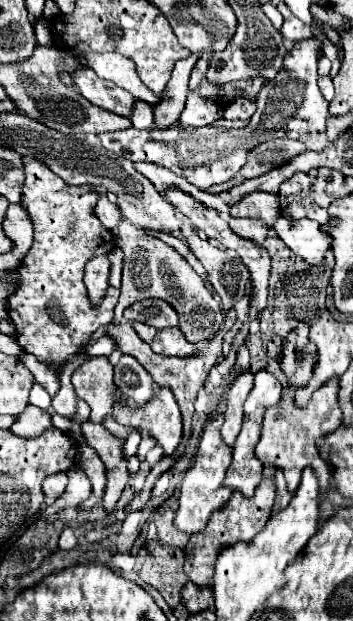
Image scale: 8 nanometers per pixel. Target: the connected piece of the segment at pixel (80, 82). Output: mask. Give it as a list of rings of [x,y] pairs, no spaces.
[[[77,66],[71,70],[73,82],[79,90],[79,94],[83,98],[87,98],[91,104],[121,114],[121,116],[129,116],[131,114],[131,106],[135,102],[135,98],[123,90],[123,88],[115,88],[115,84],[99,78],[91,68],[87,66]]]

